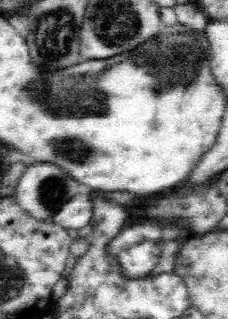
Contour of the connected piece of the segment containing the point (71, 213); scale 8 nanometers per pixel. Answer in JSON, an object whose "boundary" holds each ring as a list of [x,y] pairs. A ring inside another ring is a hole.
{"boundary":[[[81,191],[64,203],[51,220],[66,229],[82,229],[92,219],[92,198],[88,191]]]}

